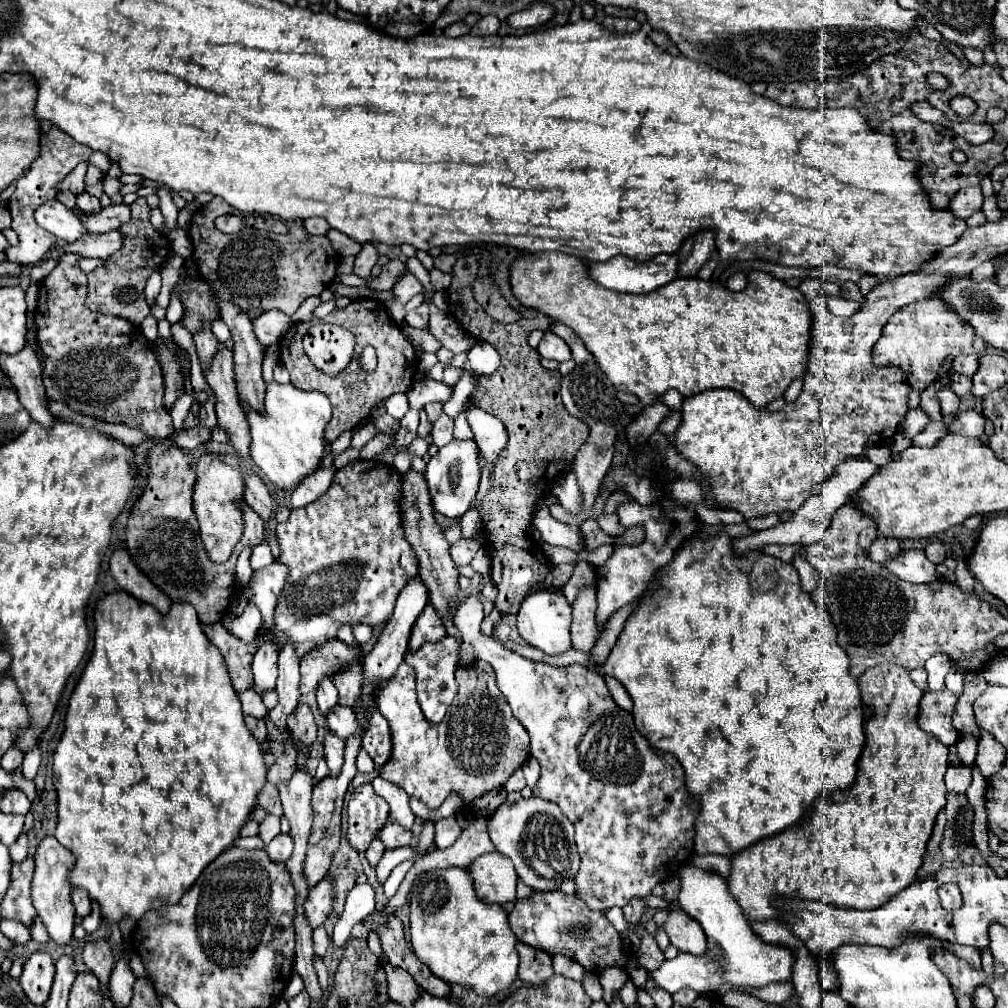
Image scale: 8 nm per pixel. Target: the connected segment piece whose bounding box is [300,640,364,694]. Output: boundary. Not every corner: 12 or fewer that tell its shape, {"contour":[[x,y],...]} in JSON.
{"contour":[[330,640],[300,662],[300,694],[314,692],[320,678],[330,678],[356,652]]}

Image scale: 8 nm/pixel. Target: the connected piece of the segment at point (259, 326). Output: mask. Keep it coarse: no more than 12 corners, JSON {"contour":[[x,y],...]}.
{"contour":[[278,310],[252,320],[262,346],[278,344],[292,320]]}

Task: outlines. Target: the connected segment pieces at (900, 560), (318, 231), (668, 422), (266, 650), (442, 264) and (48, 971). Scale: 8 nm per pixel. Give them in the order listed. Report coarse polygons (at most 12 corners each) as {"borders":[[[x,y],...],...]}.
{"borders":[[[904,550],[882,564],[902,580],[924,584],[936,566],[922,550]],[[308,218],[304,226],[310,234],[324,236],[330,224],[322,218]],[[672,412],[662,420],[660,432],[672,438],[678,424],[680,412]],[[260,646],[252,662],[252,690],[264,694],[276,688],[278,646]],[[454,254],[434,258],[434,268],[450,274],[456,262]],[[34,952],[24,964],[20,986],[42,1006],[54,982],[54,960]]]}

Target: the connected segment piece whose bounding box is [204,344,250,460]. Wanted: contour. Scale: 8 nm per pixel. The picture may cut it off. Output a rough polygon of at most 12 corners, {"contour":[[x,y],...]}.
{"contour":[[226,344],[204,378],[218,424],[250,460],[250,432],[238,406],[234,360]]}

